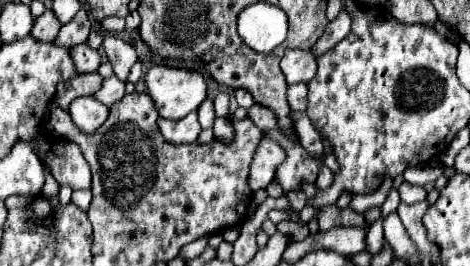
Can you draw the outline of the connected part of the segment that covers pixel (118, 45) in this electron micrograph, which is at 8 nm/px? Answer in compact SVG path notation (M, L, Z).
M106 36L102 46L106 50L106 56L108 56L110 64L114 66L114 74L120 80L126 80L126 76L130 72L130 66L138 60L136 50L130 44L126 44L124 40L116 38L116 36Z

